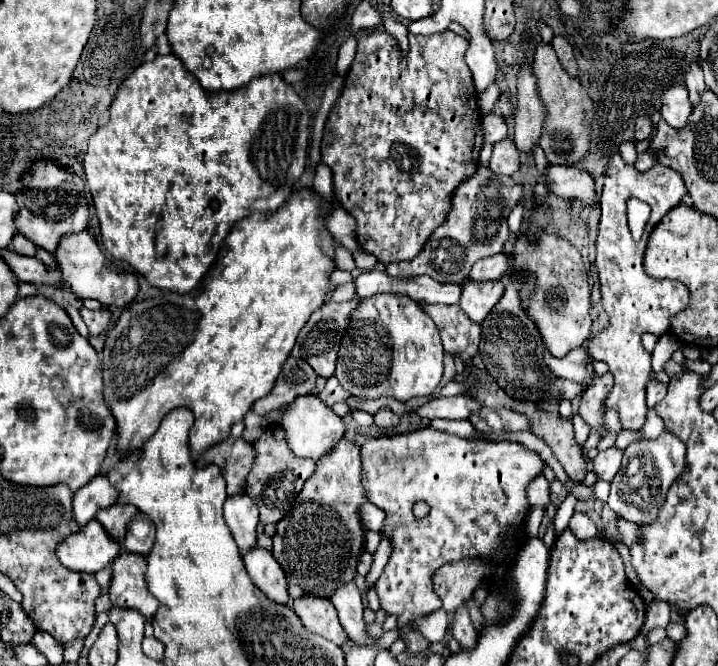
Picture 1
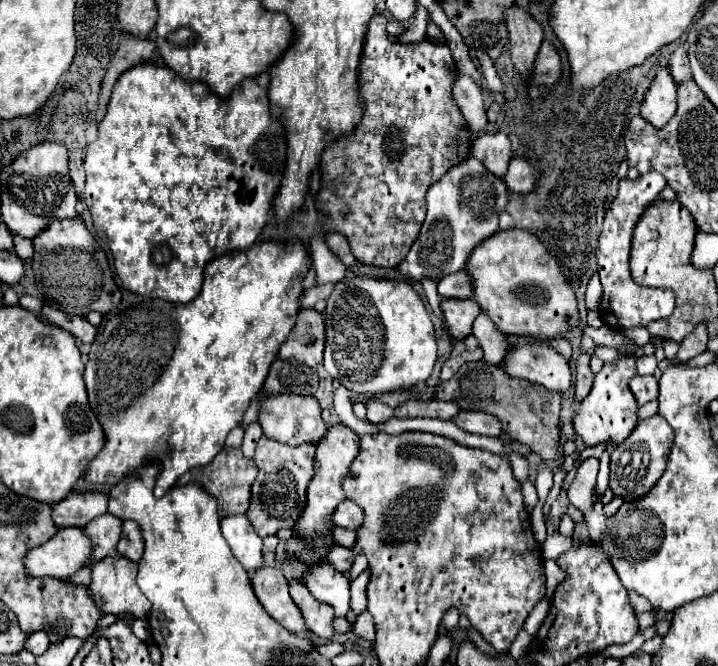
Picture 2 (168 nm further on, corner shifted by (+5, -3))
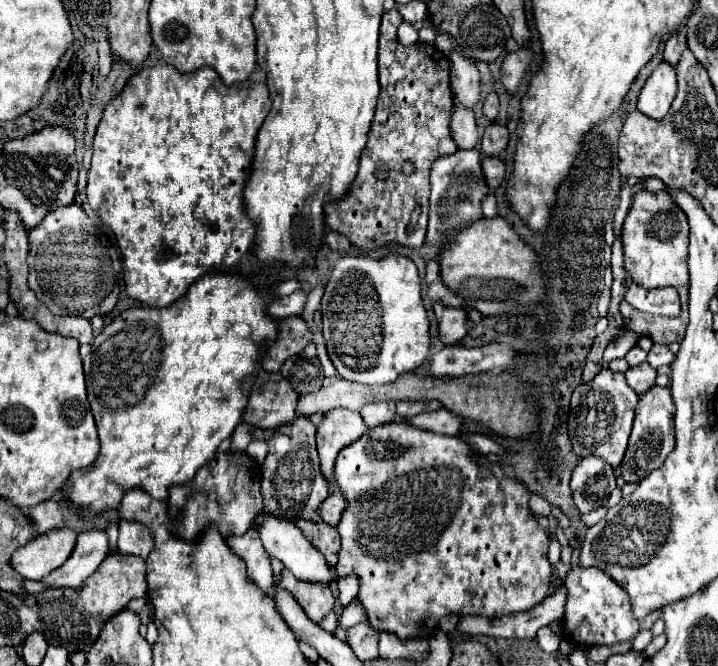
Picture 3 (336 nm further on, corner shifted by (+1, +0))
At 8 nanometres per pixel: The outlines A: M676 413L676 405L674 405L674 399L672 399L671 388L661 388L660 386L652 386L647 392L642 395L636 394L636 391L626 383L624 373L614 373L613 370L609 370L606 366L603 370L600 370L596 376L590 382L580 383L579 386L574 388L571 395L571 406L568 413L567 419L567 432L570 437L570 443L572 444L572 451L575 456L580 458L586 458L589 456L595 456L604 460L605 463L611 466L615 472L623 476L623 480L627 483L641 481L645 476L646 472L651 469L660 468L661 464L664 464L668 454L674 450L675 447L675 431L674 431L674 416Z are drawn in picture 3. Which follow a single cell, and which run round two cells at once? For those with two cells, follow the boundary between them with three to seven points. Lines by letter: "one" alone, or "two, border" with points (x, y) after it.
A: two, border (639, 395), (634, 408), (634, 417), (626, 451), (618, 471)

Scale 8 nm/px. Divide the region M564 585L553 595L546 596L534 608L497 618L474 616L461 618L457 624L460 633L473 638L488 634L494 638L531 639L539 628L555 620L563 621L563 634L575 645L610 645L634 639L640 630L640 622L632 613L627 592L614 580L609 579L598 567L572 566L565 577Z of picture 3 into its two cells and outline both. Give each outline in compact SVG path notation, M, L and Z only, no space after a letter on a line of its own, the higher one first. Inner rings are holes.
M572 566L565 577L568 591L563 618L563 634L575 645L610 645L634 639L640 630L640 622L632 613L627 592L609 579L598 567Z
M565 587L557 589L556 593L553 595L546 596L544 600L540 601L534 608L525 610L524 612L517 612L515 614L510 614L507 616L500 616L497 618L484 618L483 616L474 616L461 618L457 624L457 629L460 633L468 635L473 638L480 638L481 635L478 634L488 634L494 638L521 638L521 639L531 639L537 636L539 628L543 626L548 626L551 622L555 620L562 620L565 614L565 607L567 604L568 591Z

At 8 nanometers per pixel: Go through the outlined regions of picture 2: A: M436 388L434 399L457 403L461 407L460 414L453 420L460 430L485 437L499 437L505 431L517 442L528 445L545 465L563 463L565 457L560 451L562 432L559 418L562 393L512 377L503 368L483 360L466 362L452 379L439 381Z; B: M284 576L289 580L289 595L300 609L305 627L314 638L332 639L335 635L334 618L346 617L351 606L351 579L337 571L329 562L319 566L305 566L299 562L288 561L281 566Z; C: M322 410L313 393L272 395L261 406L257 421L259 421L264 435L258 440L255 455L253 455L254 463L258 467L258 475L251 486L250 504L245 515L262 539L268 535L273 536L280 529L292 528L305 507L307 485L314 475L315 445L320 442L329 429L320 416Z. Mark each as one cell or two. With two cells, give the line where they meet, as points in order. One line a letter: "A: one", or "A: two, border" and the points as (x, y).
A: two, border (461, 410), (484, 410), (499, 420), (503, 430)
B: two, border (289, 580), (298, 579), (321, 602), (326, 602), (332, 608), (335, 616)
C: two, border (264, 435), (289, 446), (314, 445)

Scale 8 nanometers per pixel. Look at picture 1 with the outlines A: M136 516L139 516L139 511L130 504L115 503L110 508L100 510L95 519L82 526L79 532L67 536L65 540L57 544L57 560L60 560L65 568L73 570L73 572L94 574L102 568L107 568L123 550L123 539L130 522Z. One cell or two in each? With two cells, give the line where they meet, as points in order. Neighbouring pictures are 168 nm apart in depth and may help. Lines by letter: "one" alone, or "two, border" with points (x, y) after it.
A: two, border (95, 518), (103, 530), (121, 545)

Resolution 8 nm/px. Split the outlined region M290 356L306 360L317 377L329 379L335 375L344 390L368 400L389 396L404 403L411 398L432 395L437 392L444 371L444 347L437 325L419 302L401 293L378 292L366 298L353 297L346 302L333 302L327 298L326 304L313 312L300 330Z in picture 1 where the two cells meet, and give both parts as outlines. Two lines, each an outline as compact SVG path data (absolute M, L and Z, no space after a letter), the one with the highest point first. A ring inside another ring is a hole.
M381 293L372 294L369 297L359 299L359 303L357 305L357 309L353 310L350 318L349 324L345 329L345 333L342 334L340 338L338 356L336 361L336 369L335 369L335 377L339 380L339 384L341 384L344 390L347 392L353 393L354 396L360 397L363 399L374 400L384 396L389 396L394 398L395 400L400 400L401 402L408 402L409 399L419 397L419 396L429 396L437 391L437 387L439 382L441 382L442 374L444 371L444 347L441 341L441 337L439 335L437 325L433 322L430 316L426 312L424 312L423 308L421 308L420 303L408 295L401 293Z
M353 297L352 300L346 302L333 302L327 298L326 304L323 304L316 312L313 312L307 324L300 330L290 356L306 360L313 367L315 373L317 373L317 377L321 376L322 378L329 379L331 376L334 376L340 338L345 333L345 329L349 324L349 318L353 310L357 309L358 303L358 297Z

